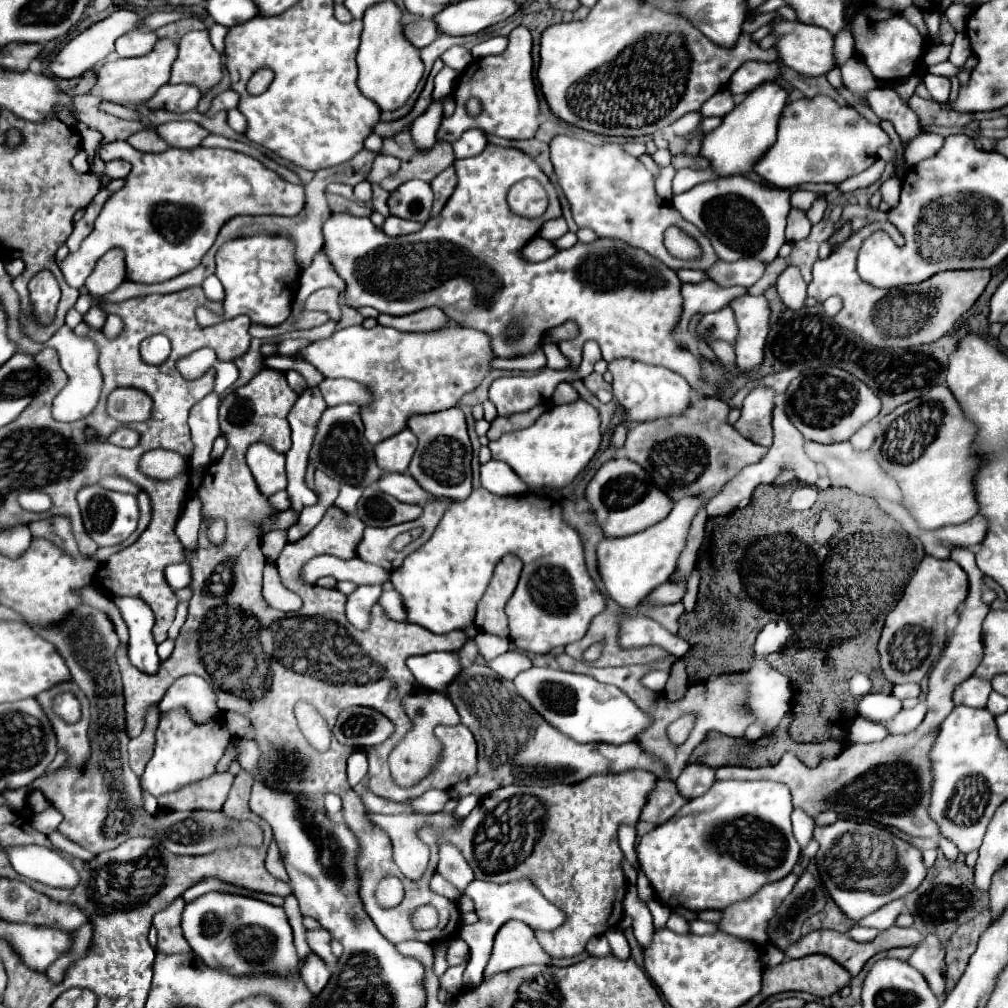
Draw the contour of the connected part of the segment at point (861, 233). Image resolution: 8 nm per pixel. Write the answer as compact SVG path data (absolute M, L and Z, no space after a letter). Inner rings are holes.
M871 223L853 233L835 253L827 259L817 259L813 265L813 281L809 283L809 297L817 301L825 301L831 295L843 299L843 309L833 317L835 323L851 333L855 333L867 345L879 349L895 349L895 347L917 347L929 345L949 333L955 321L973 307L977 297L987 287L991 273L989 269L955 269L941 271L929 277L923 283L905 285L901 289L873 289L871 283L865 283L857 269L857 251L861 243L875 231L887 231L891 237L901 237L895 225L891 223Z

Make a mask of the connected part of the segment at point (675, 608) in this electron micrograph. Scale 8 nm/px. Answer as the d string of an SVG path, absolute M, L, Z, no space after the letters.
M675 603L675 605L665 605L665 607L653 607L653 609L641 609L641 607L637 607L635 611L655 619L657 623L661 623L671 633L677 633L677 619L685 611L685 607L681 603Z

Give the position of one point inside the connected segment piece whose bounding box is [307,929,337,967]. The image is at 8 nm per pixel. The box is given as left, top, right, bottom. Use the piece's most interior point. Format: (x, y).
(318, 940)

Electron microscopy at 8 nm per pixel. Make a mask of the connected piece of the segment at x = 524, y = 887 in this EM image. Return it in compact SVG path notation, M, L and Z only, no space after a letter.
M527 877L525 879L517 879L517 881L509 881L509 883L489 883L489 881L471 881L469 887L465 889L465 895L469 895L475 903L475 913L479 915L479 921L473 925L463 925L461 927L461 935L465 939L465 943L471 949L469 955L469 965L467 971L463 973L463 983L465 987L475 987L481 983L483 979L483 969L487 965L491 947L493 947L493 937L497 933L497 929L507 923L509 919L519 919L523 923L527 923L533 929L545 929L551 931L555 927L559 927L565 921L565 915L551 905L541 891L535 887L535 883L531 883Z

